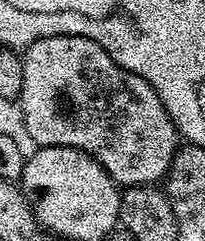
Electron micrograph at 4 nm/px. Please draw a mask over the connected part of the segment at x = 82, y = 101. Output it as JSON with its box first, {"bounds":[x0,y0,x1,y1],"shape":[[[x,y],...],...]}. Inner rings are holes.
{"bounds":[20,35,179,188],"shape":[[[78,35],[43,37],[23,51],[23,89],[20,105],[27,132],[39,147],[74,147],[87,152],[122,188],[160,184],[177,155],[179,136],[173,118],[163,109],[159,93],[127,69],[115,65],[98,43]]]}

